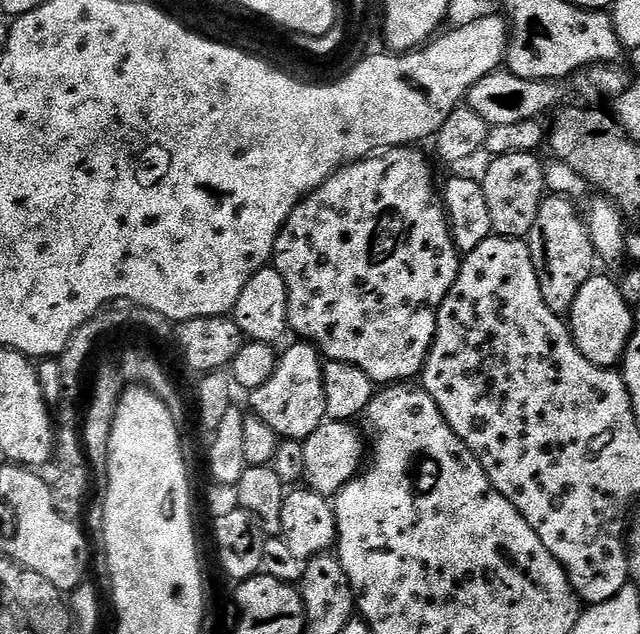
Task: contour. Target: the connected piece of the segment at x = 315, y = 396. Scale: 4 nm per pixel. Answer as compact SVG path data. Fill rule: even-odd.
M295 343L279 354L274 371L262 387L247 394L251 416L273 429L280 439L305 441L326 420L326 391L324 390L324 361L319 349L307 343Z

